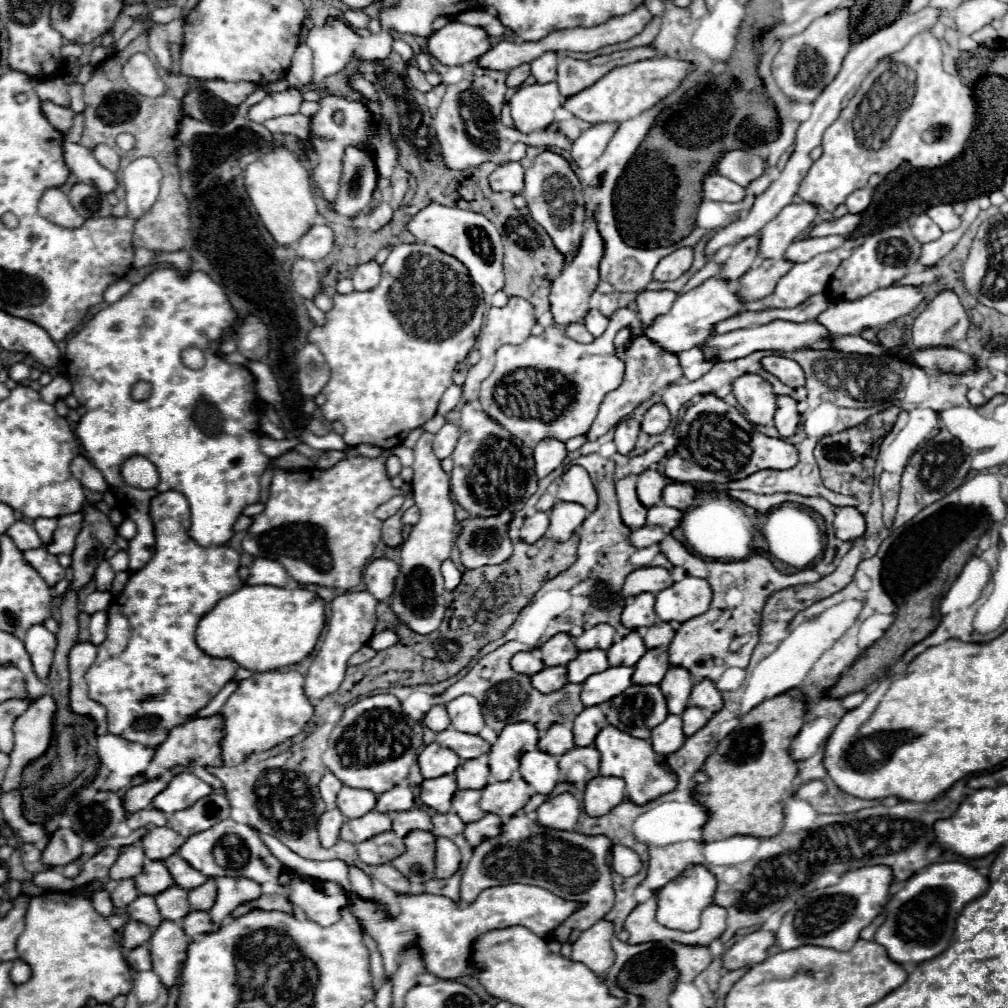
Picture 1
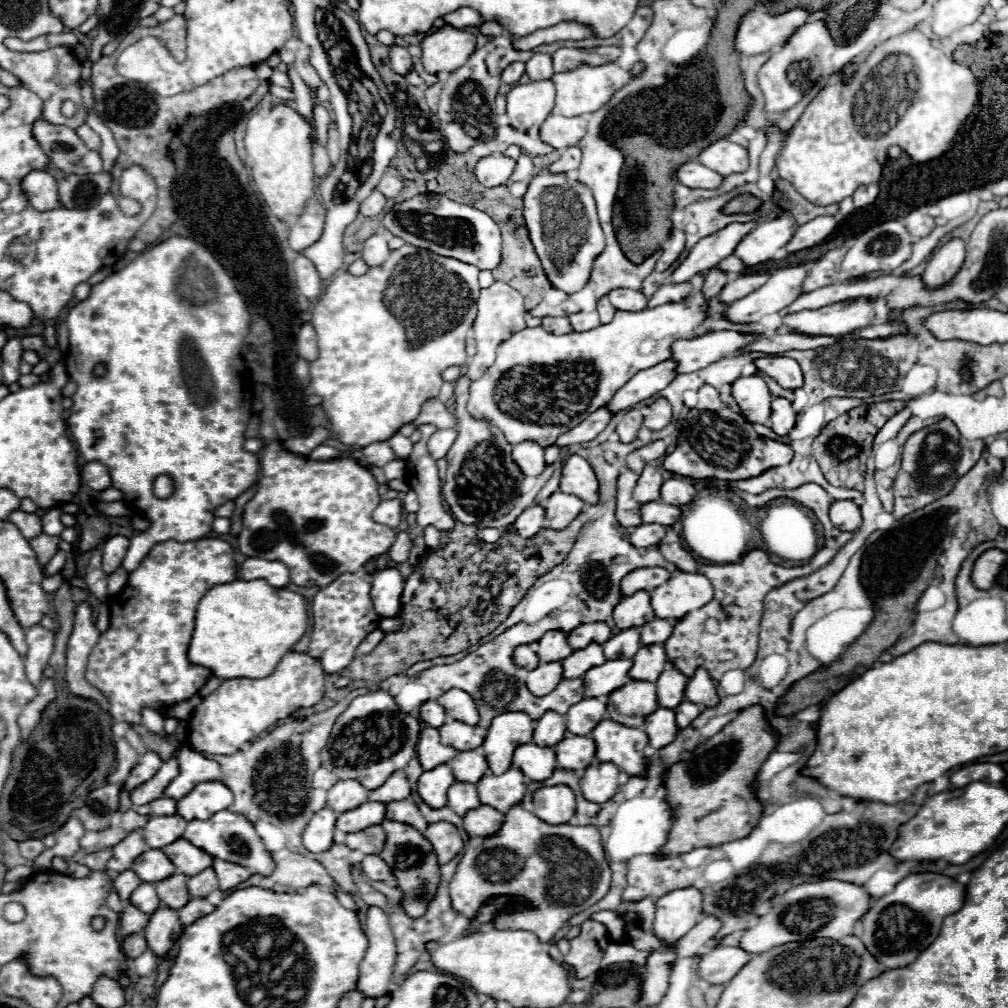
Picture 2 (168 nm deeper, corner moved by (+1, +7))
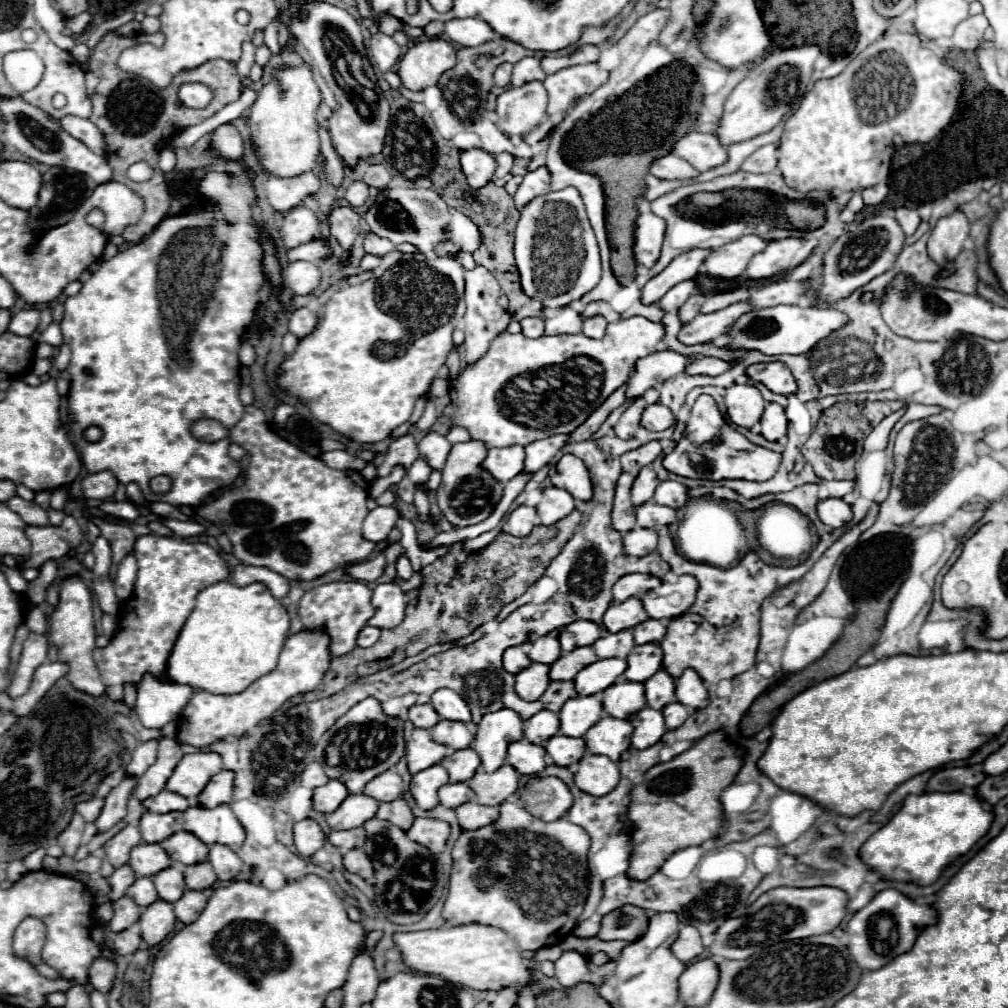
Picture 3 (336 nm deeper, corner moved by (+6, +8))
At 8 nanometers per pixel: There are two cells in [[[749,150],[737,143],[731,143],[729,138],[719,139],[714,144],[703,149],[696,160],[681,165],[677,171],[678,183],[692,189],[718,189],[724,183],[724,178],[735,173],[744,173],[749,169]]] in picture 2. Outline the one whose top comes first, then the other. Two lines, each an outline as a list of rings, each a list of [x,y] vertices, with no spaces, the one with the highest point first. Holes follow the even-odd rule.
[[[729,138],[719,139],[703,149],[697,160],[723,175],[723,178],[735,173],[744,173],[750,164],[749,150],[737,143],[731,143]]]
[[[697,159],[681,165],[677,171],[677,178],[678,183],[692,189],[718,189],[724,183],[723,175],[705,167]]]

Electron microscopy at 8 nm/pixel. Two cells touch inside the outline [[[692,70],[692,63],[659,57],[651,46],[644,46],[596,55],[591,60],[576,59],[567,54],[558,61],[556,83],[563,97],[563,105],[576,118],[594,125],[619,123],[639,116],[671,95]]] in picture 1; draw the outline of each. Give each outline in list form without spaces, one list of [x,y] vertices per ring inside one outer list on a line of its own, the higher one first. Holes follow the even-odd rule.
[[[651,46],[637,47],[627,50],[612,52],[607,55],[596,55],[591,60],[576,59],[567,54],[565,58],[559,59],[557,66],[556,83],[563,99],[568,96],[584,91],[584,88],[592,86],[596,80],[600,80],[618,66],[625,66],[657,57],[656,50]]]
[[[667,57],[639,60],[625,66],[618,66],[573,96],[563,99],[563,105],[576,118],[597,125],[597,123],[623,122],[639,116],[654,107],[671,92],[678,89],[685,76],[693,70],[693,64]]]

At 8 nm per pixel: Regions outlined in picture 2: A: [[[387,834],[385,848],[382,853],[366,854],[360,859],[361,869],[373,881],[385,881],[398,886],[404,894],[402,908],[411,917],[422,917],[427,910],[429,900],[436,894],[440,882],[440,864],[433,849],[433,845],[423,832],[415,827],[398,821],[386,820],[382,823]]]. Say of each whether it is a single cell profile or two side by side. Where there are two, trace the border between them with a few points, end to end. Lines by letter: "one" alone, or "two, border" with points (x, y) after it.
A: two, border (377, 854), (392, 870), (395, 882)

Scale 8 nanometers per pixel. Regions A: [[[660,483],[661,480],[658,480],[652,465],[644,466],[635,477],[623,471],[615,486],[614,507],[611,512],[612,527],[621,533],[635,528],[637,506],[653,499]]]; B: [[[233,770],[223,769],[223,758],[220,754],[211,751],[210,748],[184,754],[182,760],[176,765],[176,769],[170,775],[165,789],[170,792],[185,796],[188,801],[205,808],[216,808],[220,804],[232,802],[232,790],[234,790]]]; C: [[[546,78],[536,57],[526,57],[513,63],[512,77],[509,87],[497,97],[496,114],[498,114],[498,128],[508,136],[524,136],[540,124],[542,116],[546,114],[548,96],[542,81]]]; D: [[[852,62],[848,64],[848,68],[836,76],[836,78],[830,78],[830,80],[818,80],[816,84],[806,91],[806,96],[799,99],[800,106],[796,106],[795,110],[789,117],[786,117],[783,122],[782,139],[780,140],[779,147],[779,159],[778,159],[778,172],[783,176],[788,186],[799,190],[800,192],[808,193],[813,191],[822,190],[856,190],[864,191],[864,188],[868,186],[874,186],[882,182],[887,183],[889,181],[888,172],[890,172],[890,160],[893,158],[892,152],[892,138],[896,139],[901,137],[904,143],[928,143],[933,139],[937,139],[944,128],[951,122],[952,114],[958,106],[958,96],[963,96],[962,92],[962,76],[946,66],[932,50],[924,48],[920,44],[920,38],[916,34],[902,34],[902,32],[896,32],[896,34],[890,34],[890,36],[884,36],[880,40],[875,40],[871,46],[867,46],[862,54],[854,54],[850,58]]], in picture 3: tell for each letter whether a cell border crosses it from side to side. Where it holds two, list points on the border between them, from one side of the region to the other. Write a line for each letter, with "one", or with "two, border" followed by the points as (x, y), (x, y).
A: two, border (635, 477), (631, 484), (630, 499), (636, 507)
B: two, border (222, 769), (208, 781), (194, 799), (194, 802)
C: two, border (541, 81), (528, 81), (519, 86), (510, 85)
D: one

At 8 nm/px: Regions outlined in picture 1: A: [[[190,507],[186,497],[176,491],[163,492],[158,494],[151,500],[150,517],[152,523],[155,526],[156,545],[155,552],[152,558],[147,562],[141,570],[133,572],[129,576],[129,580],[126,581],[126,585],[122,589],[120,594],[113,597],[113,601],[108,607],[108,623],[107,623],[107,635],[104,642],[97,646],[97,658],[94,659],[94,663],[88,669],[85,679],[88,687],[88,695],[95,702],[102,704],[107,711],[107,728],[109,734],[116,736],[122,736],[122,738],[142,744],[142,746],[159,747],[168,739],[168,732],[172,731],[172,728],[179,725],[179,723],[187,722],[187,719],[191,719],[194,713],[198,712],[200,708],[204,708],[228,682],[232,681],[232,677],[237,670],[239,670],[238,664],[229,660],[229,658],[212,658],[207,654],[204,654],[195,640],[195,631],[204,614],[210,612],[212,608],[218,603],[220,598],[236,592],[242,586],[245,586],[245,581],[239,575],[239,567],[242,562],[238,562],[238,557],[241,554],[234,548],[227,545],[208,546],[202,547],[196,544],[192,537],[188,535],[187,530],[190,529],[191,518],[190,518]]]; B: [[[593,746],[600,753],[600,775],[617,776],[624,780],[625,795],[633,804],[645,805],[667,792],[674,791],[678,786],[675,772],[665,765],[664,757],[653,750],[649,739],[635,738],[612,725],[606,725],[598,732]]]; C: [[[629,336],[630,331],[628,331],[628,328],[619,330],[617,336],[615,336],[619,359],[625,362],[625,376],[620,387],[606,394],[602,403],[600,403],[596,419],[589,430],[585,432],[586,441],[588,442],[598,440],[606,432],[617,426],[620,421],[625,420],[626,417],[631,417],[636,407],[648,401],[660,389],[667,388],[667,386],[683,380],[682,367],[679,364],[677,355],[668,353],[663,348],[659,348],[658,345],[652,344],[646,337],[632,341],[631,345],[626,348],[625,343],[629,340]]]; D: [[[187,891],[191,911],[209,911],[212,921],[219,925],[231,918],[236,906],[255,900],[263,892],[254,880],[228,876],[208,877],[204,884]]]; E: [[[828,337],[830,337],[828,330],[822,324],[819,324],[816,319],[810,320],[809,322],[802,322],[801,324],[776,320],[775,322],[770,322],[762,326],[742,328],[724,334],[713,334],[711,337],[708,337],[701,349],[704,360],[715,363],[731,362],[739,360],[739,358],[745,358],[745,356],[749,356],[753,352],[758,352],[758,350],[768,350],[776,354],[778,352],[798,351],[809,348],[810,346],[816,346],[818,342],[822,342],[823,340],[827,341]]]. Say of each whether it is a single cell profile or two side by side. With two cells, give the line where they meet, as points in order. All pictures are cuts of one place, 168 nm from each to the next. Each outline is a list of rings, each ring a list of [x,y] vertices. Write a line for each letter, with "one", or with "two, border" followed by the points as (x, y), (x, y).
A: one
B: one
C: one
D: two, border (215, 879), (216, 897), (211, 908), (208, 910)
E: one

